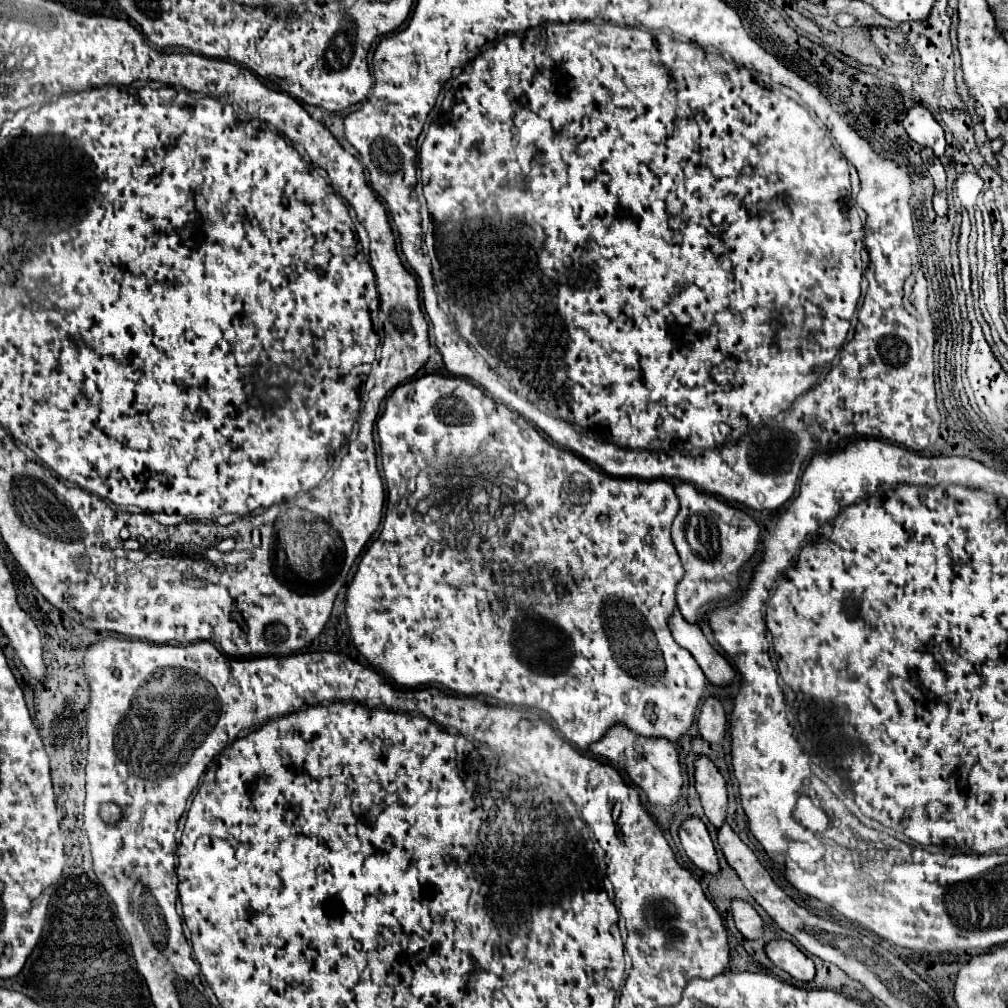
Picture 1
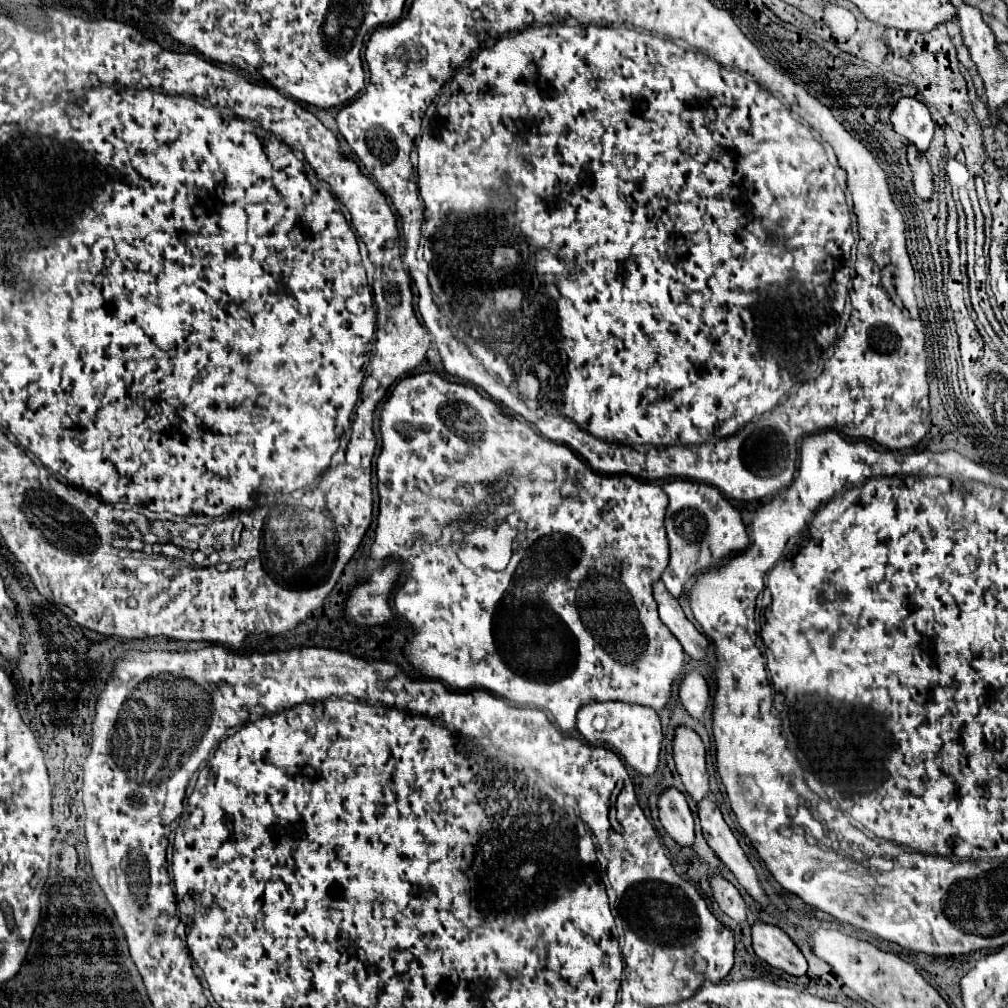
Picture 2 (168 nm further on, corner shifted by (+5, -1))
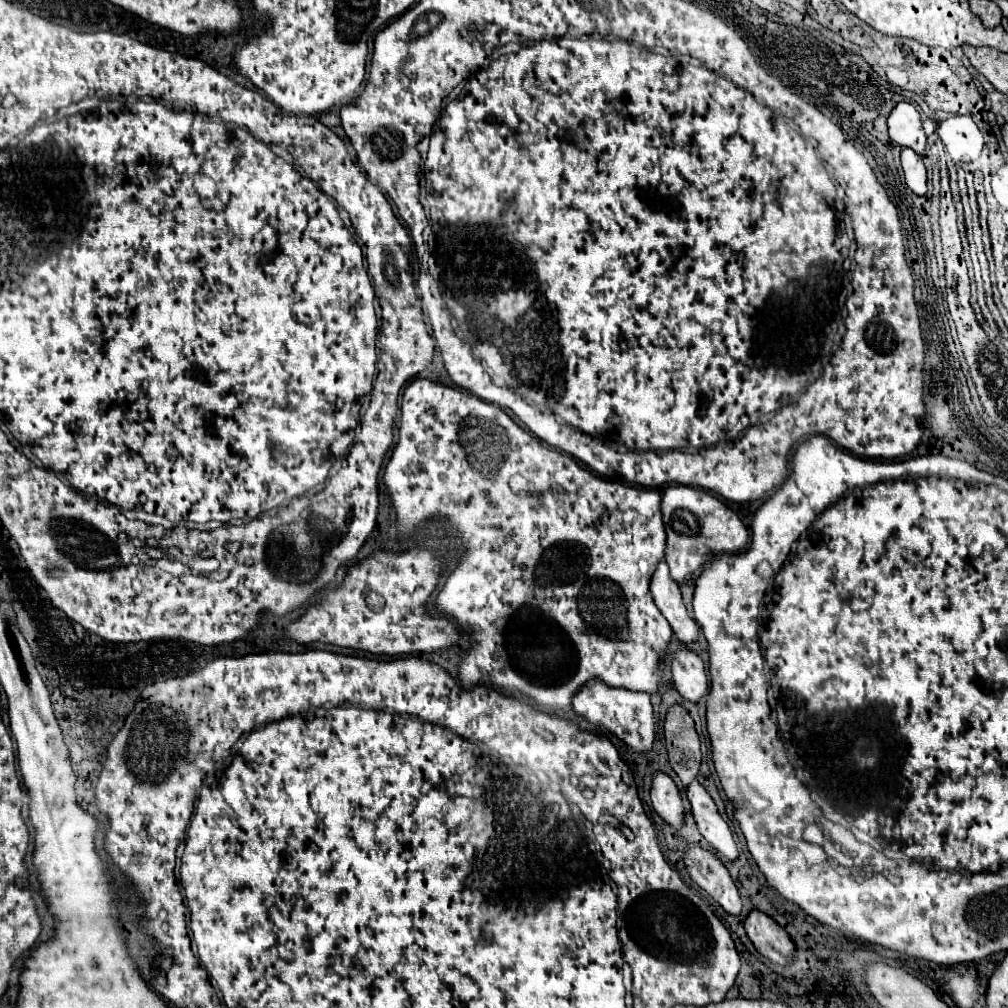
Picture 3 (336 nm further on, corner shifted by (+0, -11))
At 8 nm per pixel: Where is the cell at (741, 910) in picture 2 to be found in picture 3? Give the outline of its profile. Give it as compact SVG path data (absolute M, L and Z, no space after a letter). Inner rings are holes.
M690 845L684 853L684 865L692 881L700 889L704 889L714 901L718 901L728 913L740 913L742 901L738 889L724 863L712 851L702 849L700 845Z

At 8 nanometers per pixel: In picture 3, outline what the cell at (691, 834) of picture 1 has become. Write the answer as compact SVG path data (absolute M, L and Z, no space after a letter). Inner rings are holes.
M656 771L650 789L654 811L674 829L684 825L684 805L678 793L676 783L664 771Z

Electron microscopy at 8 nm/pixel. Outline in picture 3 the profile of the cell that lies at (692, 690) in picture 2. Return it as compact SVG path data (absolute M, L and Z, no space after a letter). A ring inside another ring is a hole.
M680 647L672 655L672 681L678 693L688 701L698 701L708 691L708 679L702 659L688 647Z

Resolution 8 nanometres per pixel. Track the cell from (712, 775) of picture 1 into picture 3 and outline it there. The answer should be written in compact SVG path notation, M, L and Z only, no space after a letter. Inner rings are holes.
M682 705L668 707L664 719L664 741L672 769L684 785L698 777L700 769L700 739L694 721Z

